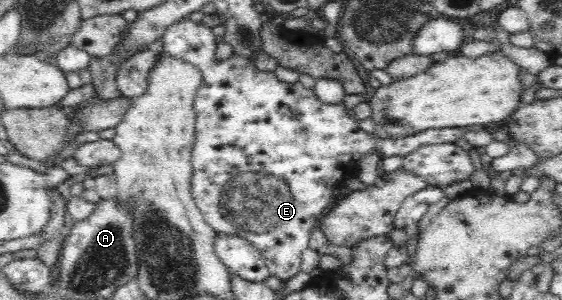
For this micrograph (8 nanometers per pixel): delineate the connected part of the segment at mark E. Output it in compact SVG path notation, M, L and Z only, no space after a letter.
M190 19L176 22L166 28L162 37L163 48L168 55L186 60L201 73L201 84L193 101L197 121L190 154L190 193L195 206L216 234L237 235L257 247L270 270L269 275L282 281L299 272L301 255L308 248L310 232L332 205L335 186L353 177L367 151L375 147L382 158L390 155L404 157L419 145L453 143L468 130L425 129L402 139L383 141L376 133L368 134L360 130L356 119L348 114L343 103L320 101L316 92L305 87L300 80L294 83L281 81L274 70L262 71L254 66L250 58L234 53L218 60L216 35L202 22L195 23Z

